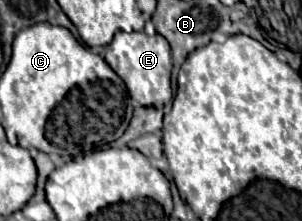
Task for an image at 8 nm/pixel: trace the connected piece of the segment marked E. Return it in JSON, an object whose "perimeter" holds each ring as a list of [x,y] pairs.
{"perimeter":[[[115,32],[115,38],[111,44],[105,46],[105,60],[107,64],[121,76],[121,80],[127,84],[127,90],[133,100],[137,100],[141,106],[155,106],[163,108],[171,100],[171,48],[169,42],[155,34],[147,36],[145,32]]]}

